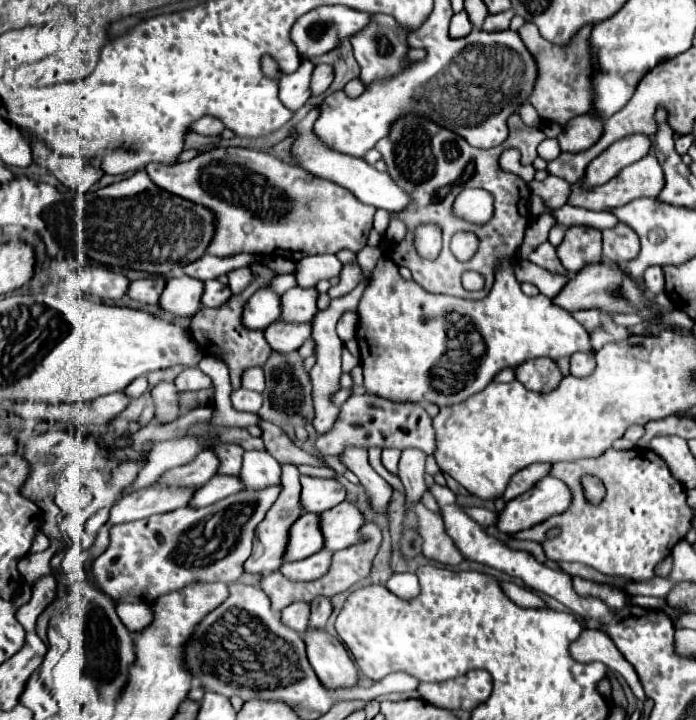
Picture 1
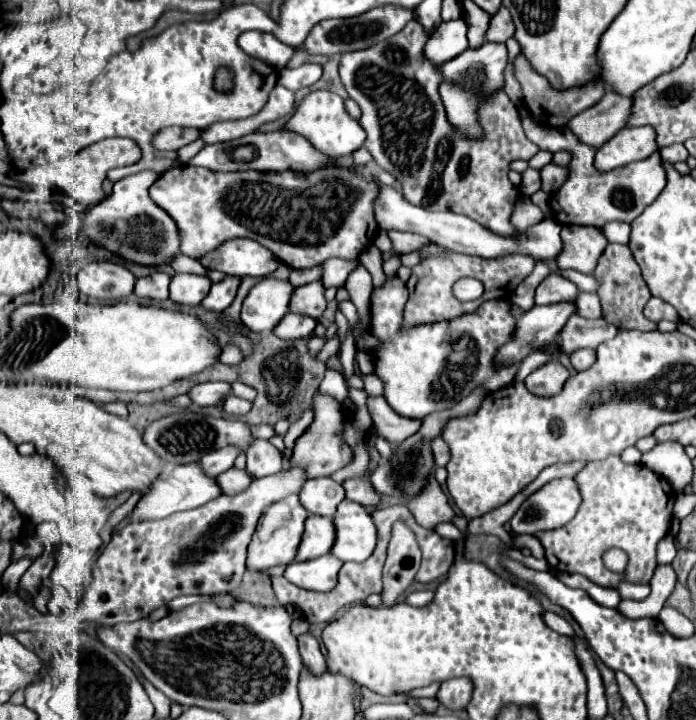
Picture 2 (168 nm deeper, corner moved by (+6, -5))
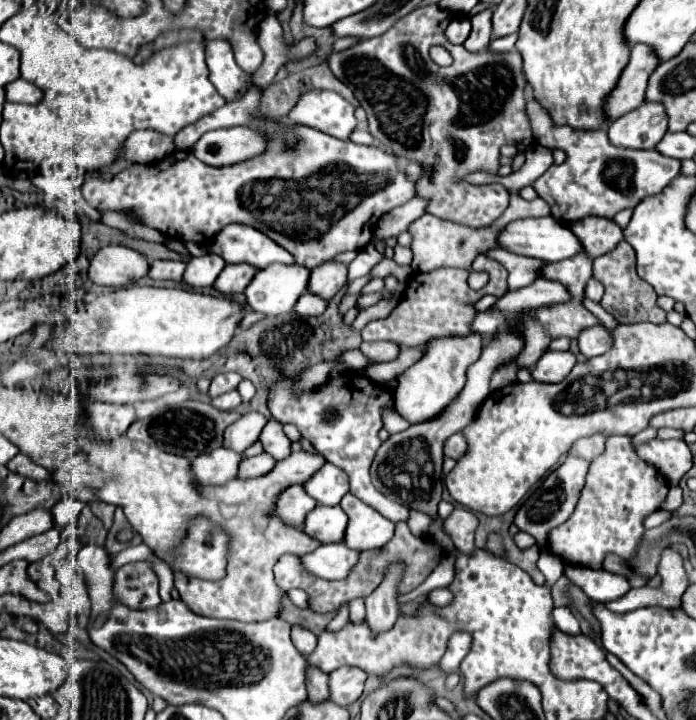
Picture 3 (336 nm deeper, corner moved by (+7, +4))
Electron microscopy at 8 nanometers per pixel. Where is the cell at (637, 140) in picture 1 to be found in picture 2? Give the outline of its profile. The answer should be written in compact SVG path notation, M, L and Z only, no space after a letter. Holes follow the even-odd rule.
M650 125L624 127L608 139L596 153L596 169L612 171L620 165L646 159L658 149L656 131Z

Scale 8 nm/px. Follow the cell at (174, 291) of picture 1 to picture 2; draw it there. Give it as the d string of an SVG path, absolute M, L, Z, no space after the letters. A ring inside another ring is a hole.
M176 273L170 283L170 299L180 305L198 305L208 295L212 281L206 275Z

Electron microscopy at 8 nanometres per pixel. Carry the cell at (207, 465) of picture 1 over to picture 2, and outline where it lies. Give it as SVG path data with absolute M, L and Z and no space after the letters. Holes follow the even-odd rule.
M228 445L220 451L212 451L208 455L204 455L204 459L200 461L200 465L204 467L204 471L208 471L208 475L220 475L228 469L234 467L234 461L236 457L242 453L242 447L236 447L236 445Z

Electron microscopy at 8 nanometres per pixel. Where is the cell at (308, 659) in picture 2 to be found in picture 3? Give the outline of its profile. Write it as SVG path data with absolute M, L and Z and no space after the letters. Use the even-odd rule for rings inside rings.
M307 666L307 692L311 702L323 702L329 698L329 686L327 686L327 674L323 670L317 670L317 666Z

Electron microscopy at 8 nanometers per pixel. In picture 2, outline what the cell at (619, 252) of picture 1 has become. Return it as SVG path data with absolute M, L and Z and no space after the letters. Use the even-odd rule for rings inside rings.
M610 243L604 251L604 255L600 257L600 263L594 271L594 277L598 281L598 297L602 301L602 317L612 323L618 329L636 329L636 331L654 331L656 323L644 317L644 305L648 303L648 299L652 297L642 275L640 275L640 267L632 257L632 251L628 249L628 245L618 245L618 243Z

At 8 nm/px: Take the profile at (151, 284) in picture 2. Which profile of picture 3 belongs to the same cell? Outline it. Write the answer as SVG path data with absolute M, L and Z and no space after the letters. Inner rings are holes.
M155 260L149 266L149 276L153 280L175 280L179 282L185 272L185 262L179 260Z

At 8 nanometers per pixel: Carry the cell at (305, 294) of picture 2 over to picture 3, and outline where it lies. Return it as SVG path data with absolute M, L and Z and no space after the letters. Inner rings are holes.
M325 262L311 270L309 292L321 296L323 300L331 300L343 286L347 284L347 266L339 262Z

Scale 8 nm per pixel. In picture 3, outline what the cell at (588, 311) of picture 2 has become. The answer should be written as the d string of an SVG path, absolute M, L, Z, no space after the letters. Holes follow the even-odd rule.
M591 278L591 280L587 282L585 296L587 296L587 298L591 298L593 302L599 302L599 300L601 300L601 296L603 296L603 286L601 286L601 282L597 282L595 278Z

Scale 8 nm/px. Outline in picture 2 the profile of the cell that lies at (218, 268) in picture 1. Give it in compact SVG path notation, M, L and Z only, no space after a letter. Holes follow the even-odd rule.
M246 237L230 239L200 259L200 263L206 269L218 269L236 277L266 277L282 265L272 251Z

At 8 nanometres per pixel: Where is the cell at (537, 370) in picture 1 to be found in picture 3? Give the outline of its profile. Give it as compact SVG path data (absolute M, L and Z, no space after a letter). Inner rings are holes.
M545 352L531 368L531 376L537 382L561 382L575 366L571 352Z

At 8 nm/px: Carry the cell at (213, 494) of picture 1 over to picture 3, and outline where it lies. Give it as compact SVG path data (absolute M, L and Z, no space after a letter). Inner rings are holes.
M259 454L253 458L243 458L241 466L239 466L239 474L237 478L255 478L255 476L263 476L267 474L267 470L271 470L275 466L275 460L269 454Z

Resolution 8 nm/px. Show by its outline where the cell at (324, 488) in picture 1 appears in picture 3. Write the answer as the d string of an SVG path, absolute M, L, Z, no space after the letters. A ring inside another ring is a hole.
M325 464L315 476L311 476L305 484L307 494L317 500L317 504L323 506L337 506L343 498L343 494L349 492L349 478L343 470L339 470L333 464Z

